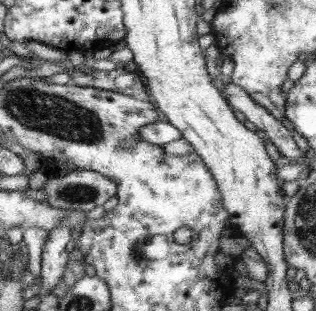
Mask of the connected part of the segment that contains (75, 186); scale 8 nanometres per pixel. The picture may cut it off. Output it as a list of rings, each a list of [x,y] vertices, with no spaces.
[[[74,170],[64,176],[49,176],[41,186],[53,208],[90,211],[116,196],[119,184],[95,170]]]

